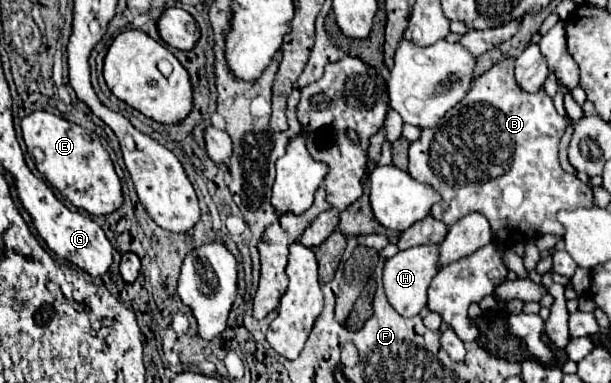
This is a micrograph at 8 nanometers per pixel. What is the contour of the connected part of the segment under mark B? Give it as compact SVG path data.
M506 57L480 75L466 99L462 99L454 109L450 109L436 127L422 129L420 137L410 145L410 165L408 173L422 181L430 183L440 195L442 201L432 207L432 217L454 225L458 217L472 211L484 213L494 229L494 239L502 247L510 247L520 241L522 235L518 227L534 227L534 237L542 235L564 235L562 223L556 219L556 213L562 209L592 207L594 193L592 187L580 181L576 175L566 173L558 163L558 143L566 129L566 117L558 115L552 99L544 89L538 93L526 93L514 79L514 59Z

